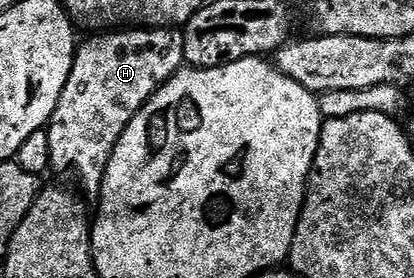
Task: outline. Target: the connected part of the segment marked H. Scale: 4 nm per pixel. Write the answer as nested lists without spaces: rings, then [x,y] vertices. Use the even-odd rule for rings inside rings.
[[[170,27],[111,29],[90,37],[92,39],[87,39],[84,43],[82,40],[78,44],[69,81],[65,81],[65,89],[61,89],[61,101],[57,101],[57,109],[53,109],[53,117],[45,130],[49,137],[50,170],[56,171],[61,178],[68,179],[71,183],[79,182],[78,190],[84,196],[95,197],[103,184],[113,149],[117,141],[121,141],[121,133],[125,133],[129,121],[137,117],[139,110],[151,100],[157,89],[161,89],[161,85],[165,85],[178,71],[183,70],[185,37],[182,30]]]

